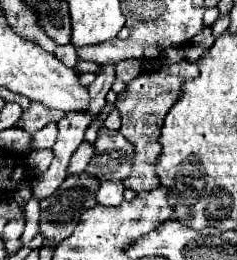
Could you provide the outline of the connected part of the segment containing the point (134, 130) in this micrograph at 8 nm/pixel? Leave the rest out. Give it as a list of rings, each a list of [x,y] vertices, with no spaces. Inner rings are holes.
[[[179,61],[173,65],[163,65],[159,69],[149,69],[143,71],[137,79],[127,83],[127,91],[117,95],[115,107],[121,113],[121,133],[125,139],[129,139],[135,145],[135,165],[145,165],[145,163],[155,163],[159,157],[159,135],[161,135],[161,125],[171,109],[171,105],[177,101],[181,93],[181,83],[185,79],[193,79],[199,75],[199,69],[195,63],[189,61]]]

